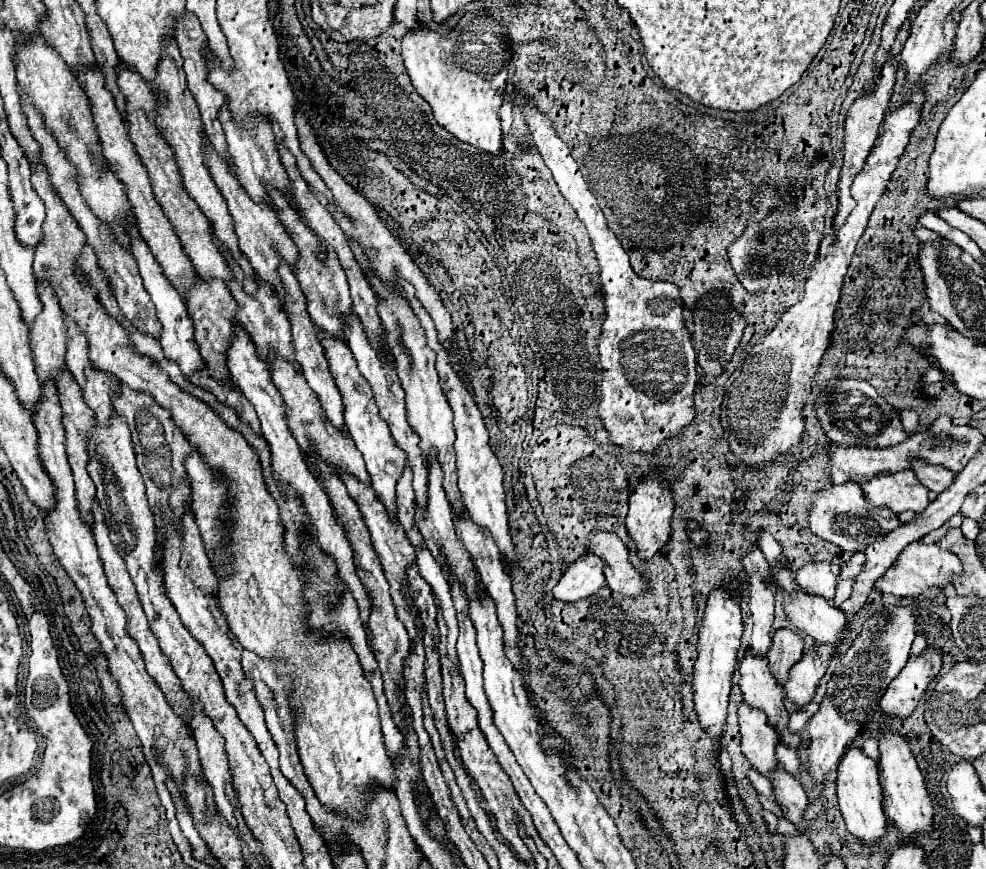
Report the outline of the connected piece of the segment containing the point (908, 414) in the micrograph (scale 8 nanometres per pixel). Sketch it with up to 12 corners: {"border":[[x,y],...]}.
{"border":[[912,408],[902,410],[900,418],[906,432],[918,426],[918,416]]}

